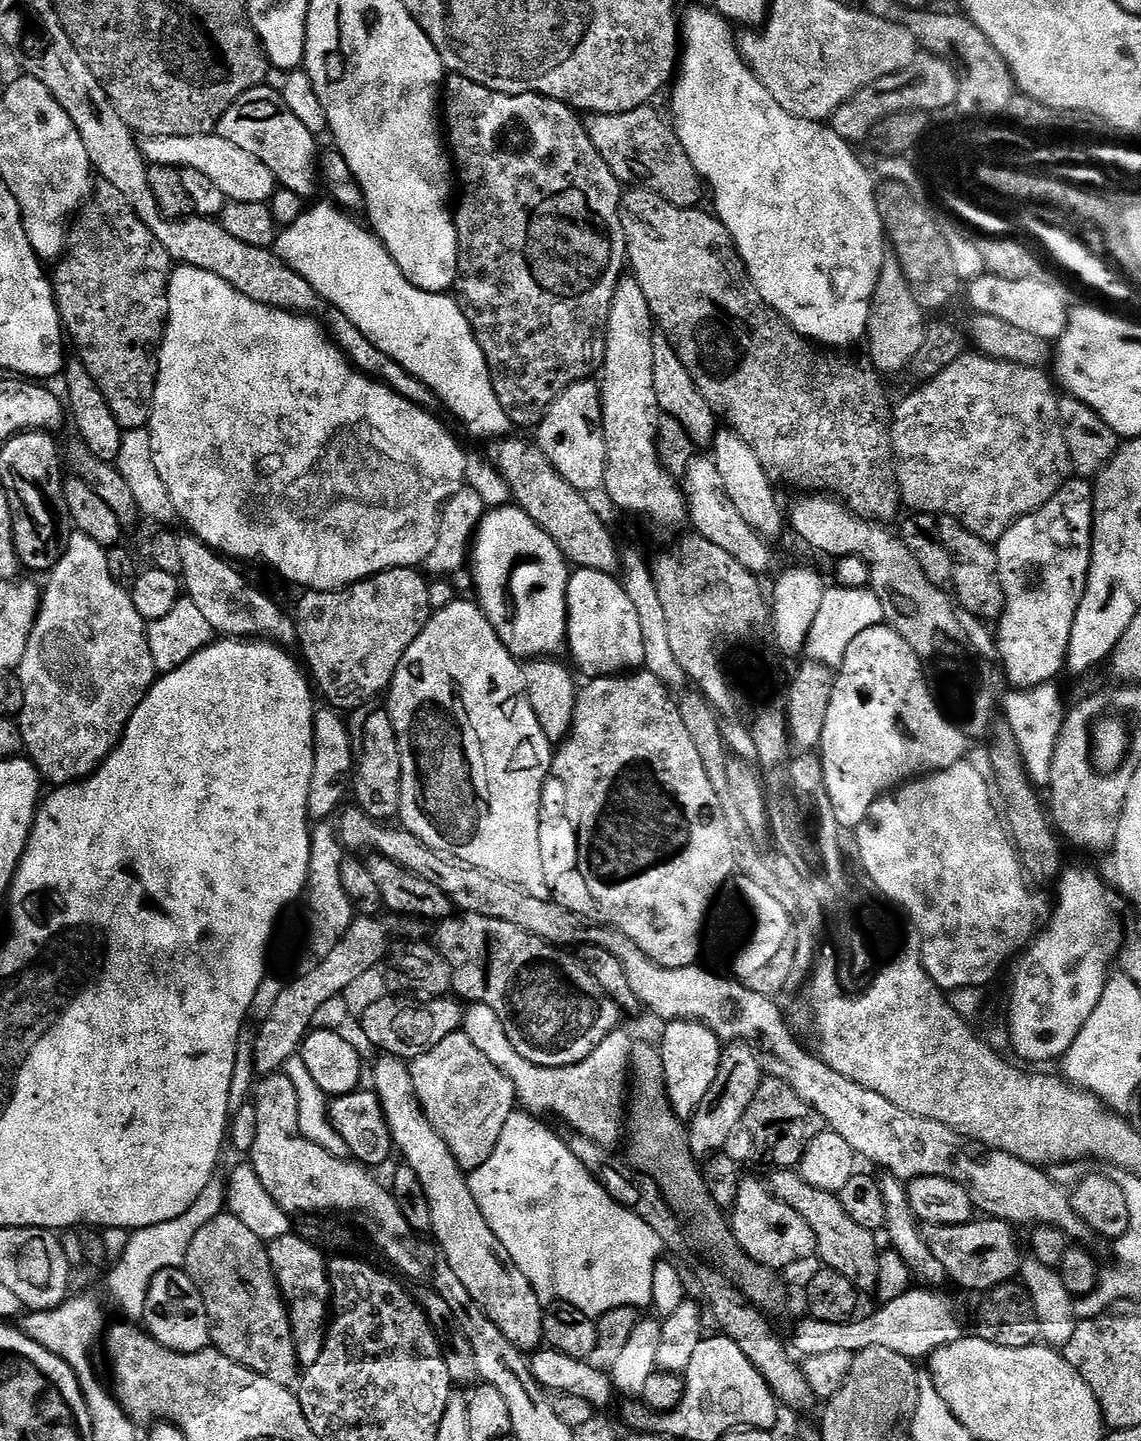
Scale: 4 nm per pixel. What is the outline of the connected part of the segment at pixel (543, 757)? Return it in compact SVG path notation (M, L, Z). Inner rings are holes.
M456 598L445 609L433 611L428 625L414 638L410 650L402 658L398 670L394 674L386 693L386 710L394 722L394 730L398 734L398 746L402 754L402 802L400 803L399 823L404 831L414 834L430 850L439 852L441 856L466 868L477 868L494 880L519 888L526 896L539 900L548 900L550 893L544 882L544 863L542 862L542 846L540 845L540 799L544 796L544 779L549 779L552 770L554 746L542 734L542 726L538 726L538 718L534 718L534 710L530 710L530 702L524 693L524 674L522 664L517 657L506 650L504 643L486 618L479 603L471 599Z

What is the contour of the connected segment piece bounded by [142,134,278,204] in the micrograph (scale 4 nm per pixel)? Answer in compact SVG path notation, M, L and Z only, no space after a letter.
M218 134L170 138L153 136L143 145L142 151L149 165L177 170L189 168L206 174L206 178L210 178L214 186L218 186L218 190L222 190L222 194L229 201L268 204L278 190L278 181L270 166L258 162L258 158L246 154L246 150L238 150L234 142L226 142L226 138Z

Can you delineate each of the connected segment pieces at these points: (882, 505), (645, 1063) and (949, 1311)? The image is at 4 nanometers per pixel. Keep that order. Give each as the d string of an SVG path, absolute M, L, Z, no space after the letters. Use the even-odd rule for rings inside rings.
M633 187L631 190L625 191L620 198L620 225L622 226L622 230L624 231L624 247L626 249L626 264L627 267L630 269L630 276L631 279L636 280L638 282L638 286L642 286L642 294L646 294L646 302L650 306L650 310L652 311L652 319L654 321L655 327L657 329L660 328L664 331L663 339L667 341L667 343L672 345L672 349L676 351L676 354L680 361L682 362L682 366L686 368L686 374L690 374L690 378L694 382L694 386L698 389L698 391L702 394L702 398L706 398L706 402L712 407L713 410L716 411L717 417L721 421L724 420L729 429L731 431L736 432L741 438L742 442L746 442L746 446L750 446L753 450L756 451L758 454L758 462L762 462L762 466L766 470L766 474L770 477L774 482L779 482L780 480L784 484L789 484L792 488L800 488L796 490L823 490L825 493L831 494L833 497L839 498L843 503L847 506L851 512L863 518L863 520L870 520L873 522L892 522L888 520L895 521L897 517L901 515L902 512L902 501L900 499L900 488L896 485L896 474L894 471L894 457L892 455L892 426L890 423L890 404L888 408L888 396L884 393L884 388L880 385L881 377L877 375L875 371L871 367L865 366L865 368L859 368L856 364L851 364L848 360L839 360L839 355L836 354L829 354L827 351L824 350L817 350L812 341L805 340L803 336L800 336L793 330L792 327L787 324L780 317L773 308L769 308L767 304L761 300L760 296L753 290L749 285L746 283L746 273L741 265L739 256L736 255L736 250L732 246L732 240L728 237L727 232L725 232L724 227L722 226L722 222L716 219L715 215L711 211L703 212L703 207L697 206L694 208L679 208L678 206L674 206L673 204L668 204L666 202L666 198L662 198L658 194L654 194L653 192L648 192L645 188L637 188Z
M635 1041L632 1046L630 1091L625 1115L625 1161L635 1172L646 1174L662 1190L667 1204L684 1226L685 1241L690 1248L706 1256L711 1267L723 1273L748 1303L773 1316L783 1310L784 1290L775 1271L750 1258L735 1238L731 1223L710 1197L699 1161L690 1150L687 1125L674 1114L665 1086L665 1067L660 1049L655 1043Z
M928 1286L913 1287L912 1291L902 1294L902 1298L894 1298L894 1302L879 1305L878 1310L870 1316L842 1324L805 1317L794 1332L794 1346L801 1357L813 1357L839 1350L855 1354L862 1349L879 1346L894 1350L894 1354L902 1354L902 1358L907 1360L923 1361L942 1346L950 1346L950 1342L960 1339L962 1335L956 1304L946 1293L940 1291L944 1290L933 1290Z

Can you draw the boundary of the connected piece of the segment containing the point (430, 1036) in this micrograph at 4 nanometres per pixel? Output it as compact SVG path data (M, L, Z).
M386 994L378 1002L374 1002L368 1010L358 1017L358 1024L364 1036L381 1053L399 1056L405 1062L434 1050L442 1038L450 1038L450 1034L461 1031L464 1012L459 999L436 998L431 1001L432 1012L427 1003L417 1002L412 998L401 998L396 994Z

